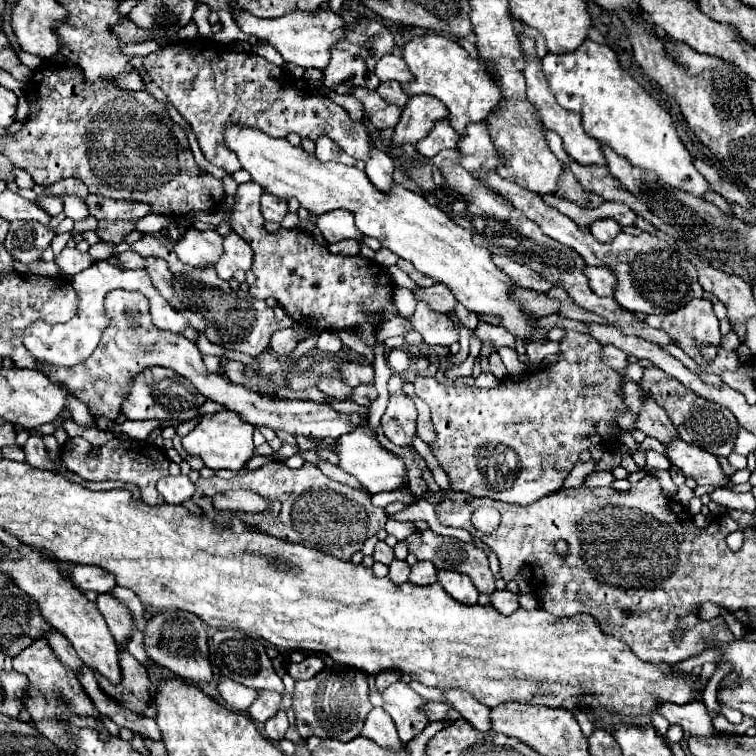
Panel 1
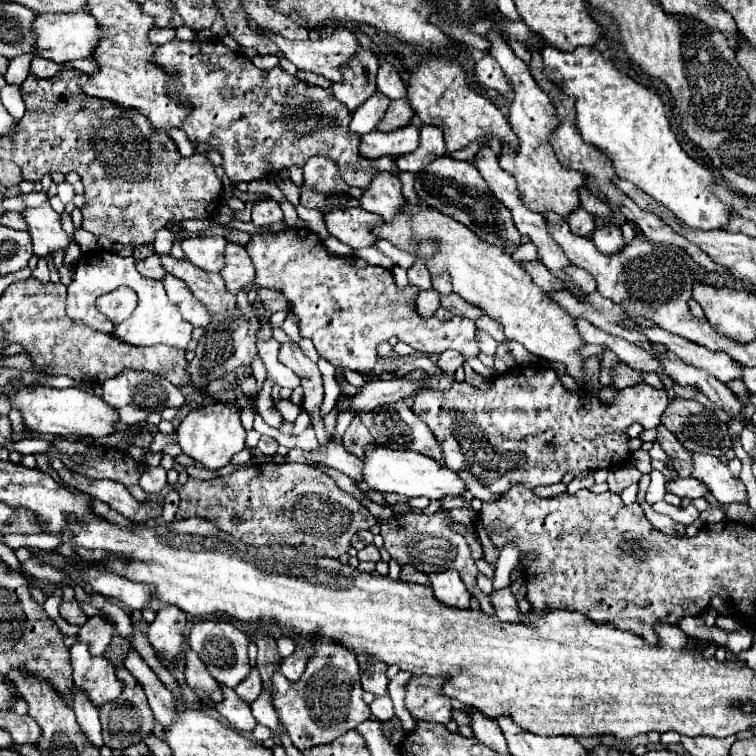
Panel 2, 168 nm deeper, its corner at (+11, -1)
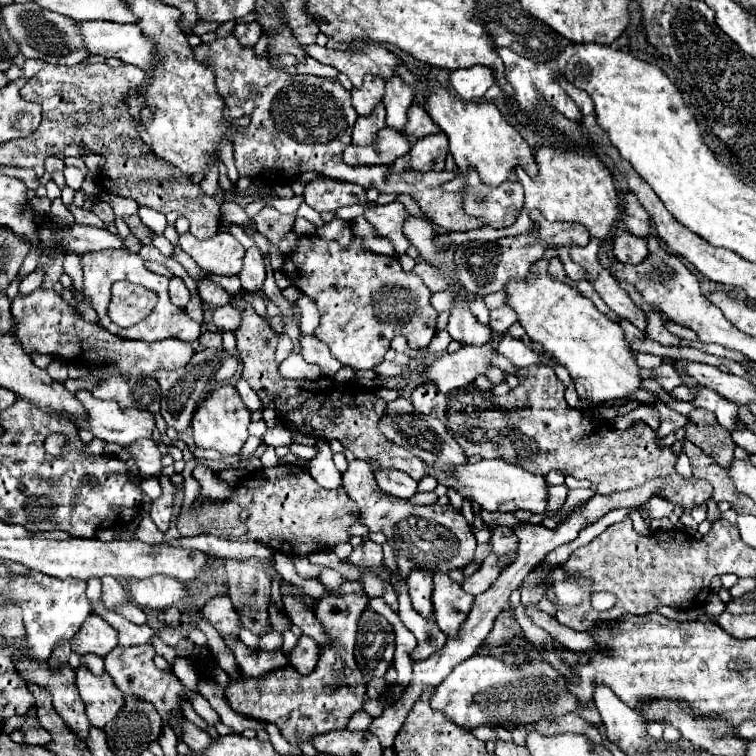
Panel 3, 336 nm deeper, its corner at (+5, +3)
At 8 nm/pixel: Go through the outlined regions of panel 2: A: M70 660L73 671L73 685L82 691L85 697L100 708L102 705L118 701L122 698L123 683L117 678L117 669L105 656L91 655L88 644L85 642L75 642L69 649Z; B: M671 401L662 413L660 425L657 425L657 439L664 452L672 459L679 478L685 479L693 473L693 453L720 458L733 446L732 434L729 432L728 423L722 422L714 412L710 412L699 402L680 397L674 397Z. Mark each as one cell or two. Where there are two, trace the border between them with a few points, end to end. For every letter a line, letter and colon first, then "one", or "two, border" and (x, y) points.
A: one
B: two, border (661, 422), (676, 438), (692, 453)

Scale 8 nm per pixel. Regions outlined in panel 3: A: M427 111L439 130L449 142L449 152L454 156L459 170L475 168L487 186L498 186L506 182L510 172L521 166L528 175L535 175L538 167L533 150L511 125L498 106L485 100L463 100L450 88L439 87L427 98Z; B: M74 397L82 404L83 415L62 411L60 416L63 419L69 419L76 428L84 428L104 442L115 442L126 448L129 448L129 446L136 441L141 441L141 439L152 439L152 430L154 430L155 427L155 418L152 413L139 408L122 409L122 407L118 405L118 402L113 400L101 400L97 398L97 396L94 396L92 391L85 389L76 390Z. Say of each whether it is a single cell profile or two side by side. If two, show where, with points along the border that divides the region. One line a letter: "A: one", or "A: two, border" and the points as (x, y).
A: one
B: one

